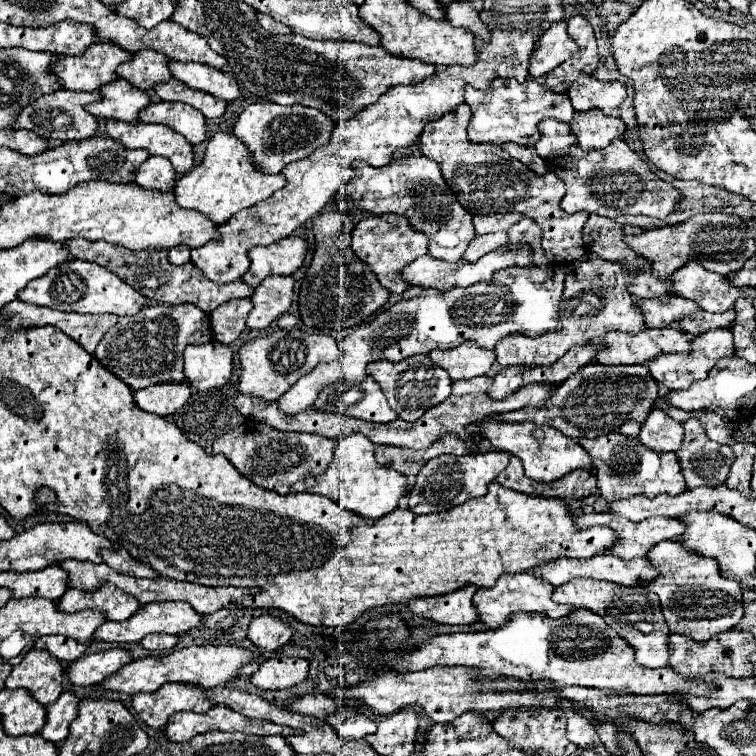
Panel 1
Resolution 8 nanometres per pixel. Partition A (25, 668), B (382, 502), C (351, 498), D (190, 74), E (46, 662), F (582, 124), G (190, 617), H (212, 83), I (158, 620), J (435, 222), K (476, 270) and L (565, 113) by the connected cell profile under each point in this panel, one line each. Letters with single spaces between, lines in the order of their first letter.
A E
B C
D H
F
G I
J
K
L

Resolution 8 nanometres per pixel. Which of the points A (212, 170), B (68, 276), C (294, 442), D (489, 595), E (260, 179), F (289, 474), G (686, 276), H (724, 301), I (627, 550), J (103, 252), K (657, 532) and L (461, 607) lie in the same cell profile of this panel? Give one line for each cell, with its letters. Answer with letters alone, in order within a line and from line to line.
A E
B
C F
D
G H
I K
J
L

